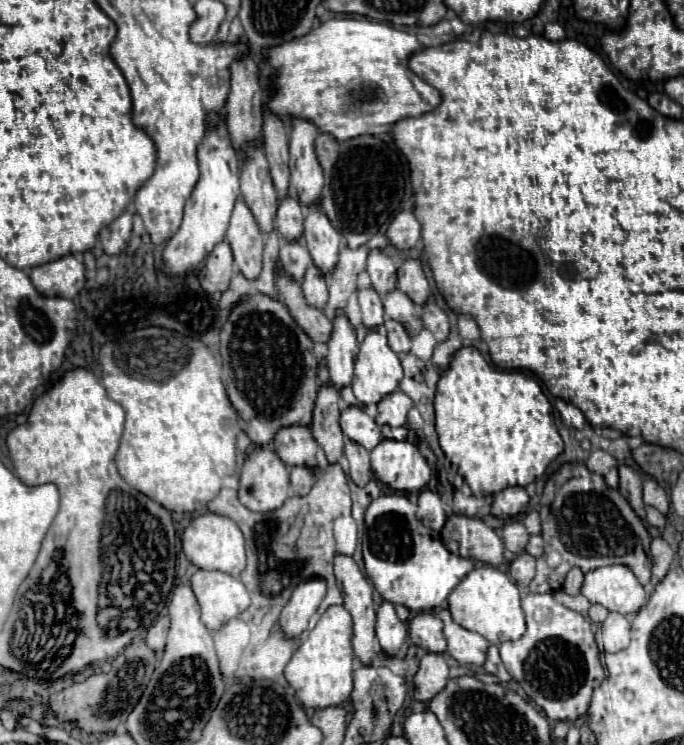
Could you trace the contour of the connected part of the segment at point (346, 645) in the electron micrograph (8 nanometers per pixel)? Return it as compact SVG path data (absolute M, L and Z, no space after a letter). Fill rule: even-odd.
M330 606L318 624L302 638L284 674L306 708L340 706L352 692L352 620L344 606Z

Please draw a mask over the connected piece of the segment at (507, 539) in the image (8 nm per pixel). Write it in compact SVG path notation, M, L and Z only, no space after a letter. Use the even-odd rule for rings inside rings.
M510 522L510 524L504 526L502 534L504 534L504 546L506 546L506 550L510 550L514 554L522 554L524 552L524 548L528 544L528 538L530 538L528 532L526 532L526 528L524 528L524 524Z

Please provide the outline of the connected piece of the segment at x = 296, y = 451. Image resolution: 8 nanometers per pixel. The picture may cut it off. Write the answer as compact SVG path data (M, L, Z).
M282 428L278 436L274 438L276 454L280 460L292 468L292 466L306 466L306 468L318 468L316 450L318 444L310 432L310 428Z

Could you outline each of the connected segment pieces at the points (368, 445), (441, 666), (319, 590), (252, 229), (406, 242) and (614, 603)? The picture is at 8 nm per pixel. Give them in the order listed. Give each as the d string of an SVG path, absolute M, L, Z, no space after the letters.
M350 406L348 410L342 412L340 416L340 428L344 436L348 436L352 442L364 446L366 450L372 450L380 440L380 426L370 418L362 408Z
M426 652L420 658L418 672L414 676L414 698L418 702L432 700L448 682L448 664L444 662L442 654Z
M312 578L294 588L292 598L284 606L278 620L286 638L296 638L308 630L308 622L318 610L324 594L326 594L326 582L320 578Z
M238 200L230 218L226 242L232 248L238 272L244 274L248 280L256 280L262 272L264 238L266 236L258 232L258 224L252 212L246 208L242 200Z
M404 210L394 216L386 230L386 238L396 250L410 250L420 240L420 224L410 210Z
M604 566L584 576L582 594L592 604L602 604L612 612L636 614L646 604L644 586L626 566Z

